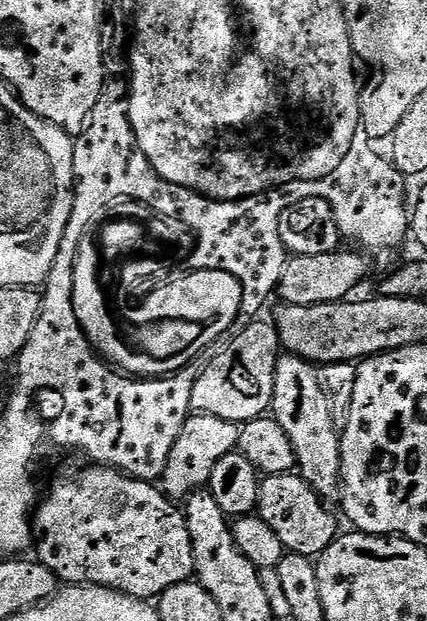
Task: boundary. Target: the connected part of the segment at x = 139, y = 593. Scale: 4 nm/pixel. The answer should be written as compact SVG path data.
M84 465L81 471L73 473L69 479L60 479L48 491L48 496L39 500L32 520L32 534L34 536L35 558L46 565L56 574L57 580L64 585L91 585L93 587L109 587L115 591L121 591L123 595L129 595L135 599L145 601L155 600L166 589L170 589L179 583L189 582L196 574L194 565L194 549L190 541L190 529L184 520L183 510L174 505L173 500L164 494L163 490L155 482L147 479L133 479L131 475L117 471L115 467L102 467L99 465Z

